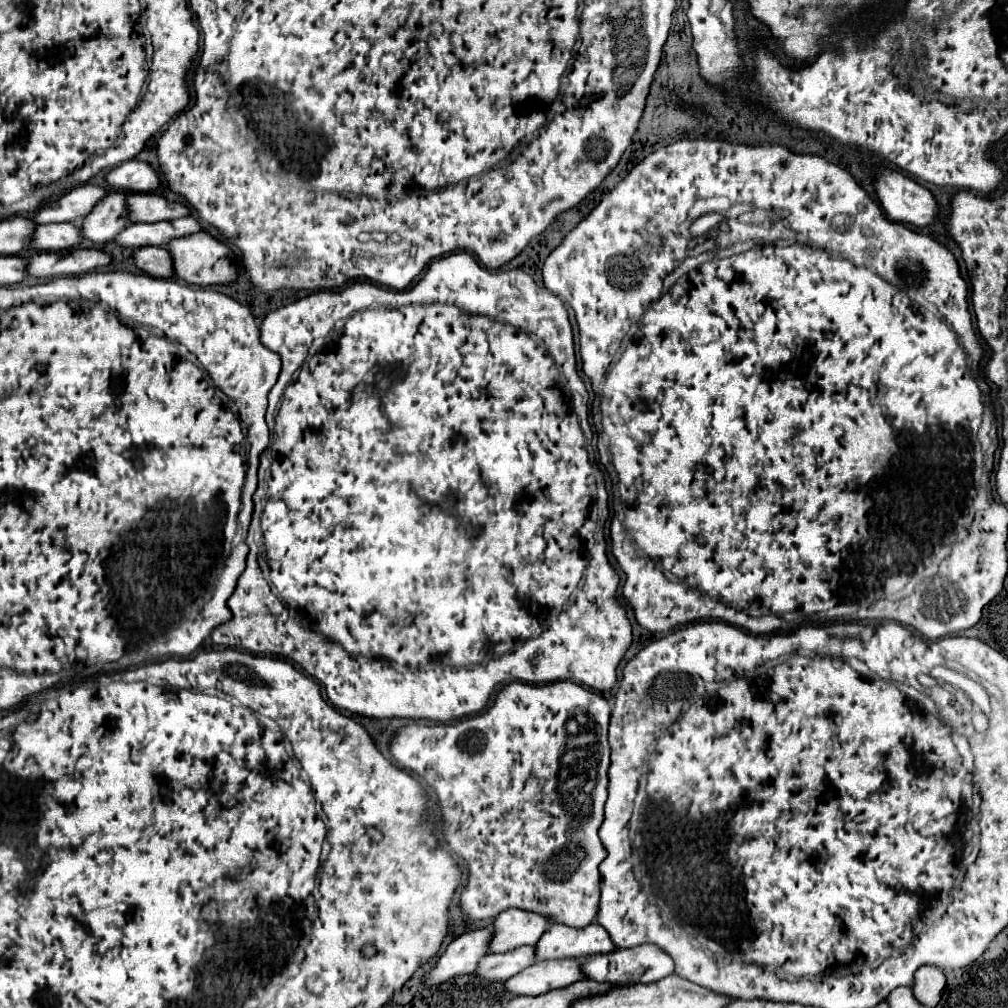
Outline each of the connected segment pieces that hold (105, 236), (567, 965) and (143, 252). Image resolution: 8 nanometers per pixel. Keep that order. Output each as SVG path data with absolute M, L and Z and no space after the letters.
M111 191L101 199L89 215L83 217L81 237L91 243L107 243L125 227L125 193Z
M575 959L537 961L505 981L505 989L513 995L543 995L551 989L573 985L581 975L581 963Z
M139 247L131 253L137 269L151 277L173 277L173 261L165 247Z

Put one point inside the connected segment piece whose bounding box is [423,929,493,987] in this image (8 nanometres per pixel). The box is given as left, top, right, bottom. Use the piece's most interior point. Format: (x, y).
(461, 957)

